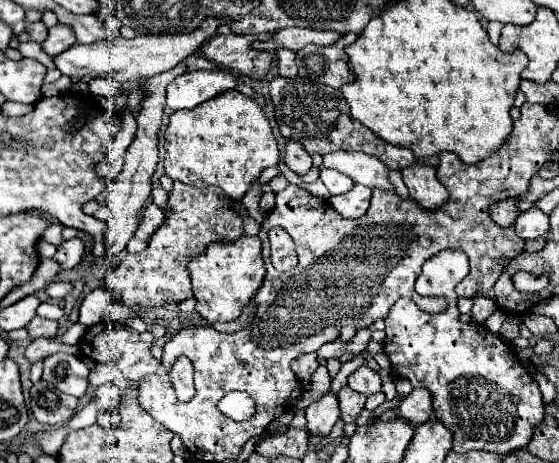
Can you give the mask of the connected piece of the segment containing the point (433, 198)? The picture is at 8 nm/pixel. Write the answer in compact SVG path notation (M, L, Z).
M411 164L403 172L403 182L409 188L409 198L423 210L439 210L449 198L445 186L437 180L435 168L425 164Z

